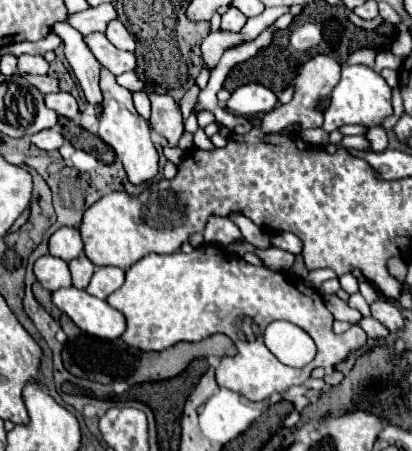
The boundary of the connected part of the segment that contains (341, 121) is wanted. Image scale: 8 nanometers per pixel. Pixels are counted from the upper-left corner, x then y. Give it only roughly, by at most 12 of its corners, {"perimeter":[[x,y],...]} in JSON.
{"perimeter":[[347,65],[325,111],[325,133],[379,127],[391,89],[365,65]]}

